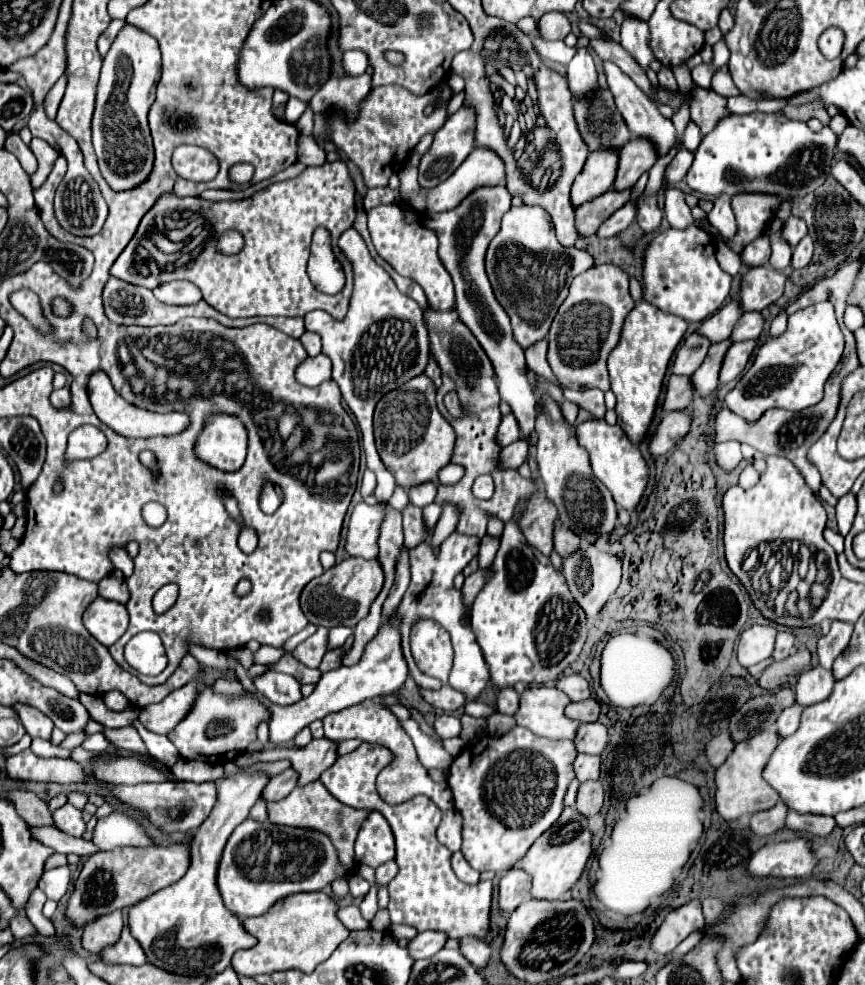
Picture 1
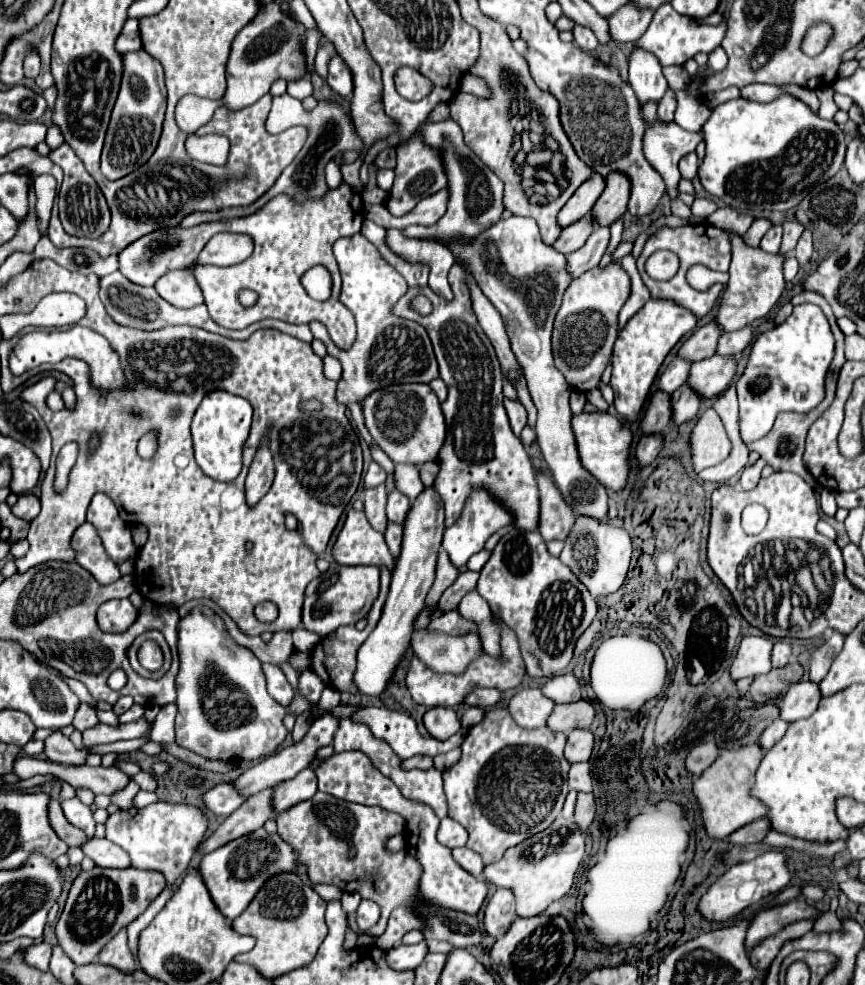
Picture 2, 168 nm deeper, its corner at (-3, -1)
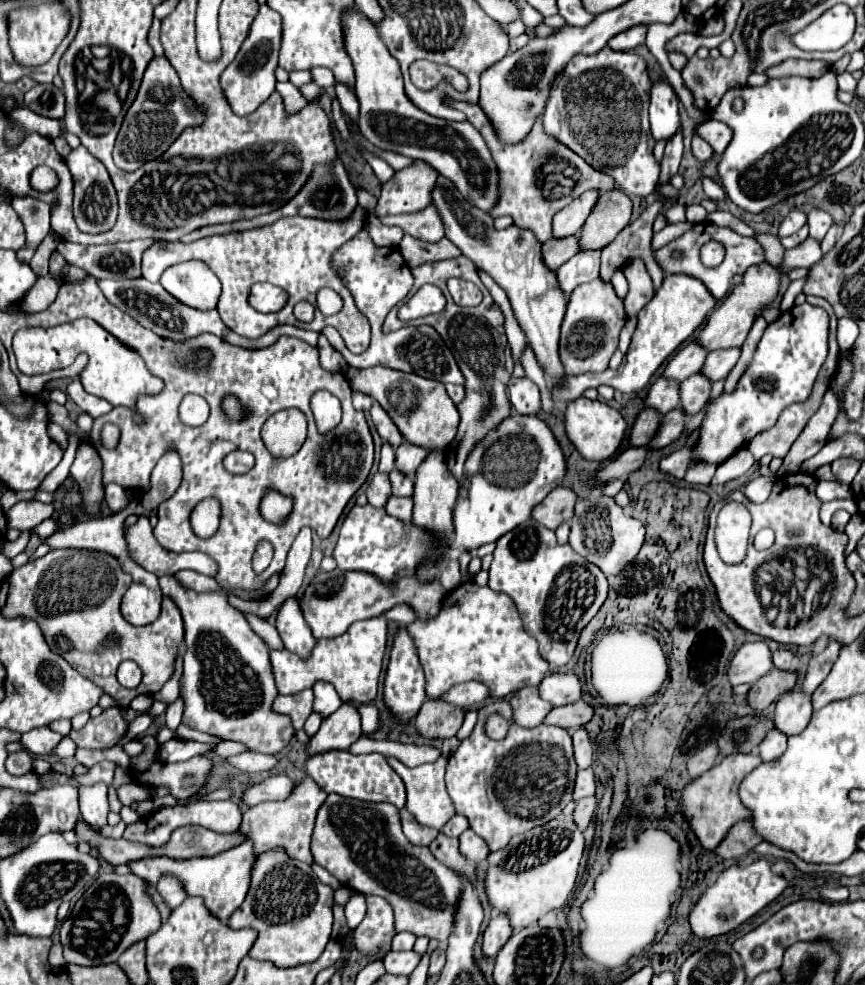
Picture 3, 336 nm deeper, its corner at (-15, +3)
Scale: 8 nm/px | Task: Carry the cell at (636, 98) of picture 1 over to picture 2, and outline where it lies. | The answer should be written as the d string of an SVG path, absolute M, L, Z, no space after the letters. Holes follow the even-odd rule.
M656 121L652 127L646 129L646 135L644 135L646 159L666 181L670 199L676 199L678 195L678 181L680 181L678 161L686 153L695 151L700 141L702 141L700 131L698 133L686 131L676 123L660 125L660 121Z

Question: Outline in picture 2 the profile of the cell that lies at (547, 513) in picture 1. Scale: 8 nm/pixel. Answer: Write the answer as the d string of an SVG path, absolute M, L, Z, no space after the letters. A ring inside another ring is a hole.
M454 263L448 273L448 281L454 291L454 301L444 301L428 285L416 285L410 287L406 295L400 297L400 301L392 307L392 313L396 317L412 319L428 331L440 365L440 377L448 385L448 399L442 403L442 411L446 417L446 441L438 453L440 473L434 481L434 487L446 507L446 525L452 525L456 517L462 513L464 501L472 485L484 485L512 509L516 517L516 527L536 529L536 477L522 441L512 433L508 423L508 415L502 403L504 375L500 361L494 353L490 339L486 337L474 315L464 269L460 269L460 265ZM416 295L426 295L432 301L432 315L420 317L416 311L408 307L410 299Z

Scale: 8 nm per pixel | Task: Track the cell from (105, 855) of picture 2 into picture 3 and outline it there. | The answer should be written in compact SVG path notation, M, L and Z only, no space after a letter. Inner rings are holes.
M244 841L242 845L222 851L214 857L192 857L192 859L144 857L144 861L130 861L128 867L134 875L142 877L150 885L156 885L162 873L178 875L186 887L186 893L204 897L204 903L210 909L210 913L214 913L222 923L226 923L228 917L244 903L250 877L252 877L252 865L256 863L256 859L258 859L258 853L252 853L252 841Z

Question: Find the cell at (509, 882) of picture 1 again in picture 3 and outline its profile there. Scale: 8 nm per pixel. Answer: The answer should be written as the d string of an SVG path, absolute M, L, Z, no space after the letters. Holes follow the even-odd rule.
M504 913L494 915L484 931L484 943L482 943L484 955L496 957L496 953L510 939L510 935L512 935L512 925L510 925L508 917L504 917Z

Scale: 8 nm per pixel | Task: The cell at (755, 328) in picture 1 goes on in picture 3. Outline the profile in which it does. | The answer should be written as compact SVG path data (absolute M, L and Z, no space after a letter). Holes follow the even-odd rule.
M716 349L716 351L708 353L706 363L702 367L702 373L712 381L718 381L718 379L726 377L732 371L732 367L736 365L736 361L740 357L740 351L742 349L722 349L722 351Z

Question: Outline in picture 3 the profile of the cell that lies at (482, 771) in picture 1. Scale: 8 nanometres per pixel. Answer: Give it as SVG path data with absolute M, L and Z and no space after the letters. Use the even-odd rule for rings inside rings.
M504 699L490 701L480 709L474 731L452 753L446 767L446 787L456 813L470 819L470 829L488 843L490 851L504 849L514 835L558 817L572 801L574 781L576 761L570 733L562 727L538 725L526 729L516 725L512 721L512 707ZM490 715L502 715L510 721L508 735L500 741L486 735L484 725Z

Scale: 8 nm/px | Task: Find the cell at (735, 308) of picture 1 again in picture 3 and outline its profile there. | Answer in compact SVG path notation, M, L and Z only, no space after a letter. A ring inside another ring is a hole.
M692 341L670 359L670 363L664 369L664 375L670 379L676 379L676 381L684 381L686 377L690 377L692 373L698 373L702 369L706 355L708 355L708 351L702 345L698 345L698 341Z

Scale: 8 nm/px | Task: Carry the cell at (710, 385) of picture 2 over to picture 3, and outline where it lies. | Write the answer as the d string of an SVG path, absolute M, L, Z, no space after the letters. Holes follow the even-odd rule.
M694 373L692 377L688 377L688 381L680 383L682 409L686 415L694 415L704 407L710 397L710 387L712 381L708 381L708 377L702 377L702 373Z

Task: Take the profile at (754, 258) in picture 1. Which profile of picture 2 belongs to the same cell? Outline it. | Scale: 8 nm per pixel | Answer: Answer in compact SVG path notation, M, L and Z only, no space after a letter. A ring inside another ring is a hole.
M774 225L768 229L768 233L764 235L760 247L762 251L768 251L768 253L778 253L780 249L780 239L782 239L782 225Z

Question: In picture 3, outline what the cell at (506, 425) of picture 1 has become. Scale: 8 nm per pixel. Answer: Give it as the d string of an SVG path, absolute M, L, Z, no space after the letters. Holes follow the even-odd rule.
M512 379L508 385L508 397L512 407L524 415L540 413L540 393L538 387L530 379Z

